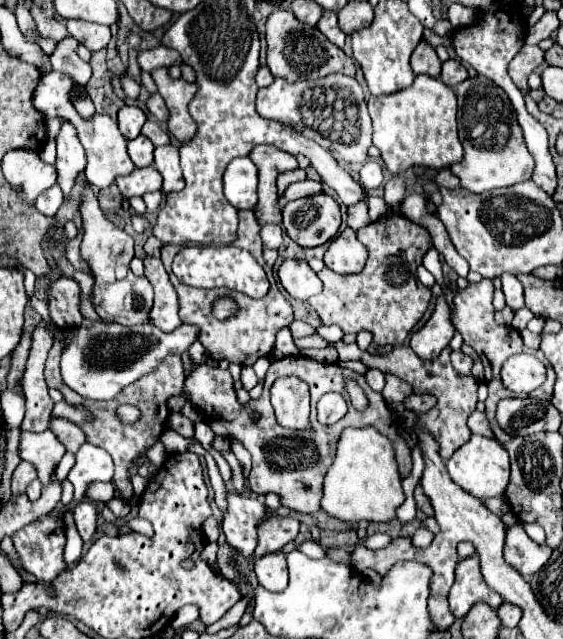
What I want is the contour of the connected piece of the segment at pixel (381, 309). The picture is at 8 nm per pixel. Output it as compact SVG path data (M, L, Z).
M384 217L376 223L358 229L358 237L366 245L370 257L360 273L338 275L324 267L318 277L324 283L324 291L310 297L308 303L320 315L322 323L334 323L344 333L372 331L374 343L380 347L400 345L414 325L422 319L430 303L430 289L416 279L416 267L422 263L430 245L430 235L424 227L412 223L406 217Z

